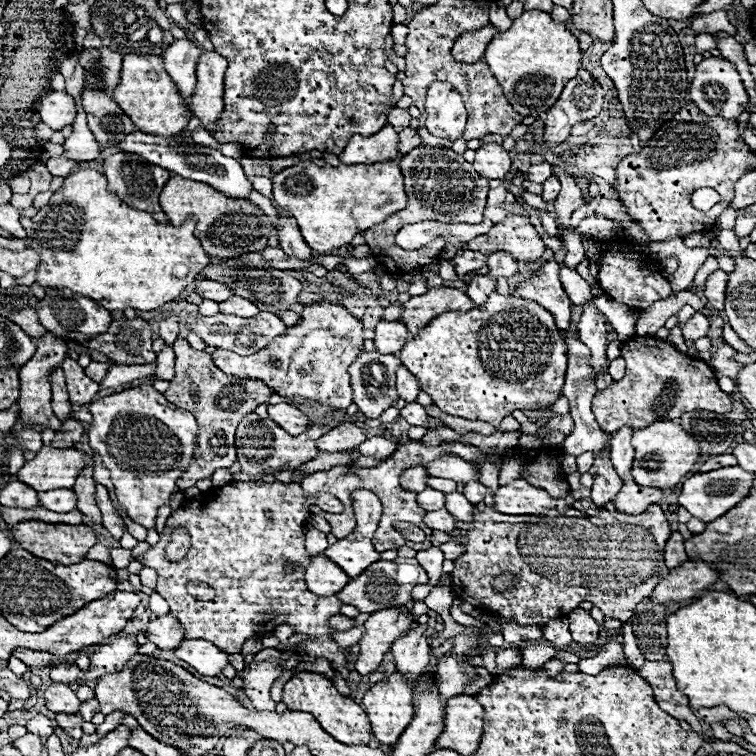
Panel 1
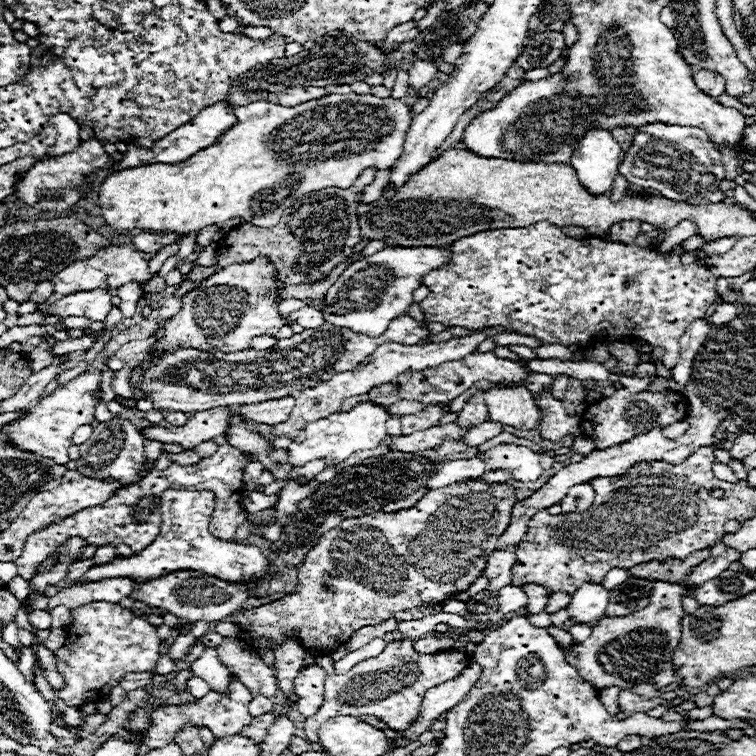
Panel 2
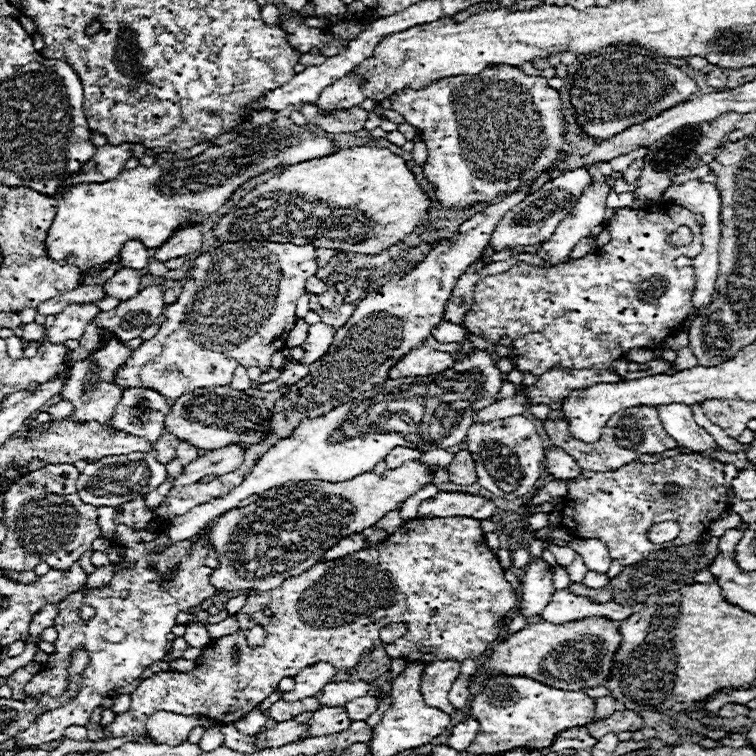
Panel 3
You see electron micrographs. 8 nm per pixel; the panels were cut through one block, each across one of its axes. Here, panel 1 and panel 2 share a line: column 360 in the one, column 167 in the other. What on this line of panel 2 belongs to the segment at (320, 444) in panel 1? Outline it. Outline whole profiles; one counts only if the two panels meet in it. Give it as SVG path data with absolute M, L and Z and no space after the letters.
M232 406L228 408L214 408L210 412L196 412L186 426L174 428L174 430L166 430L160 426L150 426L146 430L142 430L142 434L146 438L158 440L162 444L180 444L186 448L194 448L200 442L212 440L216 436L222 436L226 432L226 428L230 426L228 416L230 416Z

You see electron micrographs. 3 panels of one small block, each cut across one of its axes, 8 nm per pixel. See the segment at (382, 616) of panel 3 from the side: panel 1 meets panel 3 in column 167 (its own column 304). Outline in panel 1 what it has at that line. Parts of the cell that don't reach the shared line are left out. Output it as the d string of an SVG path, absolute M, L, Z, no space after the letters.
M298 672L294 678L290 678L284 684L284 692L282 692L282 702L290 708L290 710L302 710L312 714L320 726L338 742L342 744L368 744L370 742L370 722L366 712L362 710L360 704L356 704L352 698L342 696L336 692L332 680L328 680L322 674L314 674L314 672Z

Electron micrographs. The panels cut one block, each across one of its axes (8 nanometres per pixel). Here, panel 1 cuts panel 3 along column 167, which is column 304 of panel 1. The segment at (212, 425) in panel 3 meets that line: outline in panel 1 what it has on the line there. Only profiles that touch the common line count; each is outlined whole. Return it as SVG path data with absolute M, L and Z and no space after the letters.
M280 402L280 404L270 404L268 406L268 416L276 422L276 424L280 424L280 428L284 428L288 434L292 434L292 436L298 436L298 434L302 434L304 430L308 430L308 420L306 420L306 416L296 408L296 406L292 406L292 404L284 404L284 402Z

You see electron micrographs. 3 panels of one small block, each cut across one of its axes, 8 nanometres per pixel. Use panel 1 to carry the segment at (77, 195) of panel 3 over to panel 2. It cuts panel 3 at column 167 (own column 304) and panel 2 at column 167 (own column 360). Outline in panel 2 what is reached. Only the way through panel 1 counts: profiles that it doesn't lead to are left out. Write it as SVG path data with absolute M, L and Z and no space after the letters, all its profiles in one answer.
M326 94L298 106L280 106L272 102L250 102L234 108L236 124L228 128L216 144L194 154L180 164L148 164L114 172L100 186L98 206L108 226L118 234L128 234L134 228L150 232L186 234L202 230L210 224L220 224L236 214L254 226L278 224L290 198L298 200L308 192L340 186L348 188L366 168L386 170L402 154L404 136L410 128L412 106L402 100L378 98L374 94Z

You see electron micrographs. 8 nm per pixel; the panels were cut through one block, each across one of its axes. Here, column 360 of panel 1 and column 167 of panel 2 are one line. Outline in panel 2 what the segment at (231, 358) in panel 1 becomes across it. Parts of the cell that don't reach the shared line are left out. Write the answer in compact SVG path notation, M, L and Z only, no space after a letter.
M262 258L250 264L232 264L204 280L196 290L188 292L182 300L182 310L166 322L166 332L154 346L154 358L178 348L222 348L222 352L238 352L238 348L250 348L254 336L274 336L282 326L282 318L276 310L276 298L272 296L280 284L272 280L274 266Z

